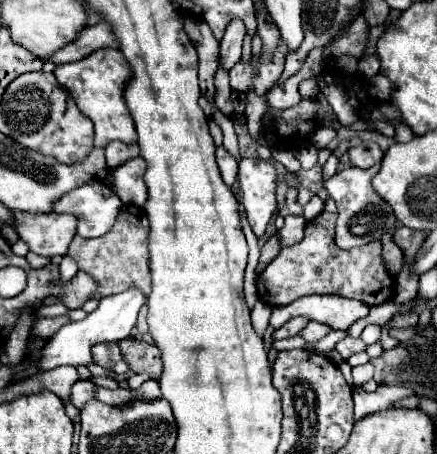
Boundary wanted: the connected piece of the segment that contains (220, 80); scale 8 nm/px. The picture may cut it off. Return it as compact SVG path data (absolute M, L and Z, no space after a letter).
M221 62L215 72L215 106L225 116L233 114L233 100L231 100L231 86L229 86L229 72L223 70Z

